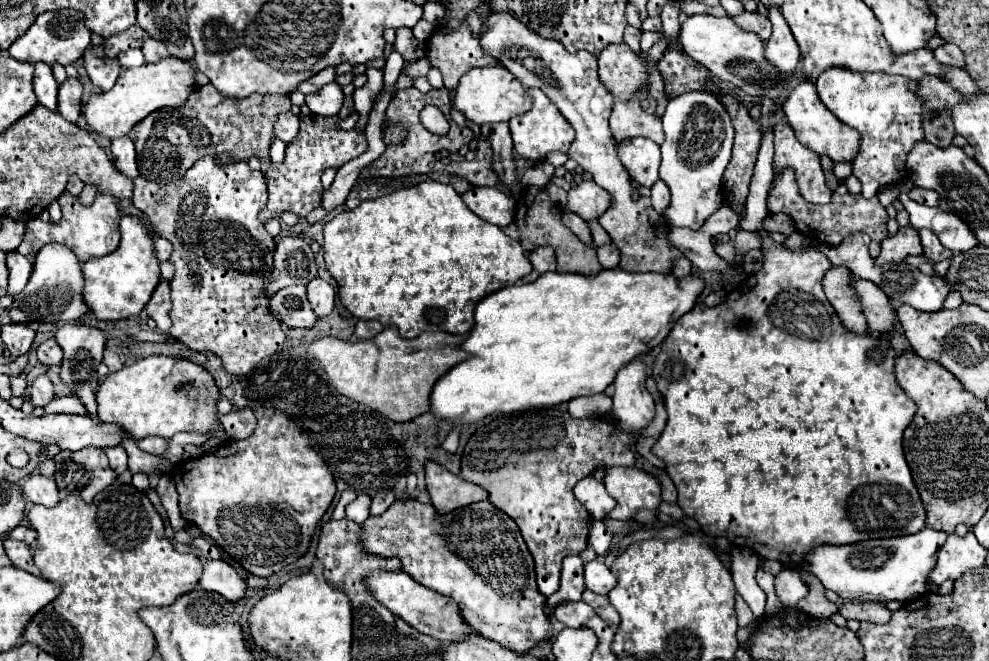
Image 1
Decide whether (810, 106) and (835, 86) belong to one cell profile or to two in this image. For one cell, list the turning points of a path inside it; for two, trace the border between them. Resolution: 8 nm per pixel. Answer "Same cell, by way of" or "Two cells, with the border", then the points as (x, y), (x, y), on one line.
Two cells, with the border (815, 83), (818, 99), (821, 99), (821, 102), (825, 104), (826, 109), (831, 111), (842, 123), (854, 128), (854, 131), (859, 131), (861, 136)

